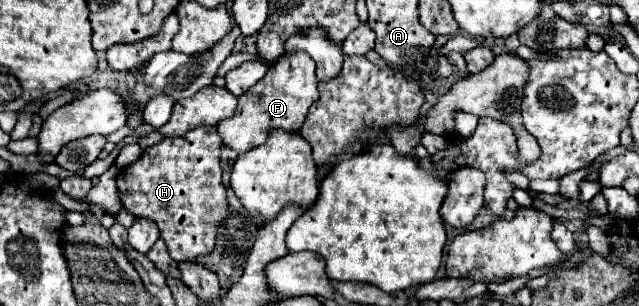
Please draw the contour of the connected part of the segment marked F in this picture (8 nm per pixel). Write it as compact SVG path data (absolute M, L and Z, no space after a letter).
M286 53L282 59L268 67L268 73L238 99L238 109L232 117L222 119L216 129L224 145L236 153L246 153L258 145L264 145L270 131L284 129L298 133L310 105L318 99L318 79L314 63L308 53Z

